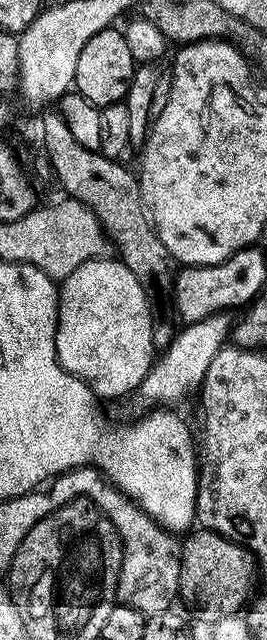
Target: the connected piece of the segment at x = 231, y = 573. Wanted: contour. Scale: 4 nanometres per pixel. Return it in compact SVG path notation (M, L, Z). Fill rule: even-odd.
M208 529L194 530L189 537L186 543L180 544L181 572L177 586L180 598L185 598L193 607L217 607L226 603L230 612L240 612L247 603L245 594L249 591L250 556L234 540Z

